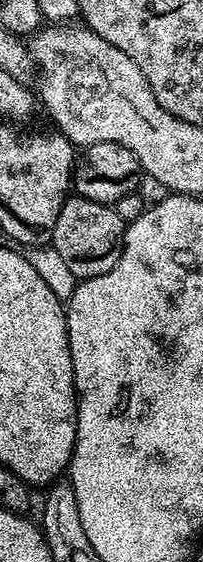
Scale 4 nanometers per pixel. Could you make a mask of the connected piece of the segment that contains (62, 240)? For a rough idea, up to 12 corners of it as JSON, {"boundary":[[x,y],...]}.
{"boundary":[[73,195],[50,244],[75,278],[109,272],[126,226],[114,206]]}

